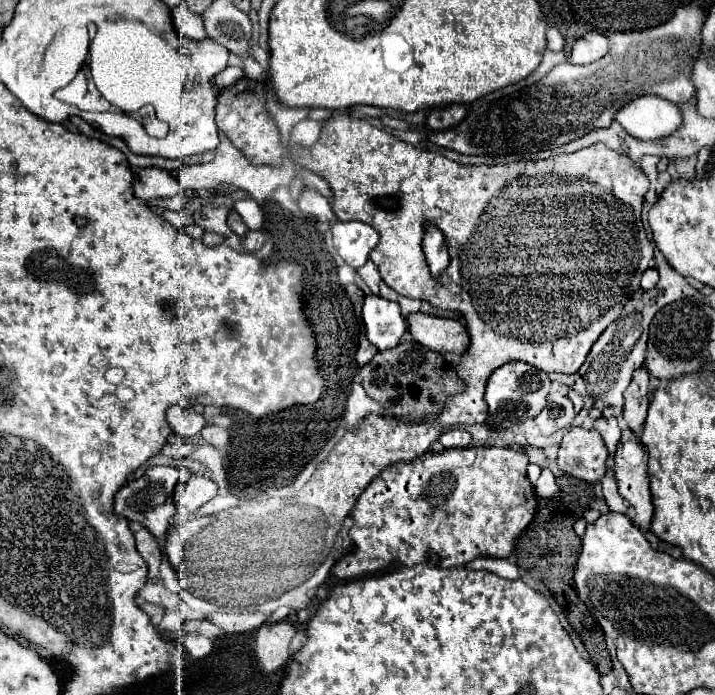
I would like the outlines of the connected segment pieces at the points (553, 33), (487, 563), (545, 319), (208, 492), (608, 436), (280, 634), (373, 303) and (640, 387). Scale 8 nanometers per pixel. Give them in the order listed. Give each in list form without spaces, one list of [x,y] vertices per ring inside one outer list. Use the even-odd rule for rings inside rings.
[[[549,27],[547,29],[547,49],[551,49],[551,51],[563,51],[563,45],[565,45],[565,39],[559,33],[559,29],[557,27]]]
[[[479,557],[475,561],[471,561],[467,565],[467,569],[487,569],[503,579],[517,579],[519,577],[519,569],[515,563],[511,563],[509,559],[491,559],[491,557]]]
[[[339,115],[333,117],[329,121],[329,125],[325,125],[325,129],[321,131],[321,137],[315,145],[311,145],[311,149],[305,151],[289,151],[289,157],[303,169],[313,171],[315,175],[319,175],[323,181],[329,183],[331,191],[333,191],[333,211],[337,215],[339,221],[363,221],[373,225],[381,239],[379,245],[371,251],[369,259],[375,263],[375,267],[379,269],[381,279],[395,289],[399,295],[411,297],[411,299],[423,299],[429,301],[433,307],[447,307],[453,311],[459,311],[465,319],[467,331],[469,331],[469,347],[467,351],[461,355],[459,363],[455,365],[459,379],[463,379],[467,383],[467,387],[457,393],[451,395],[447,399],[447,403],[443,405],[443,409],[439,411],[439,415],[435,419],[423,419],[423,421],[403,421],[397,417],[385,417],[385,415],[377,415],[377,413],[369,413],[365,415],[351,431],[347,431],[343,435],[343,439],[333,447],[333,451],[329,453],[329,457],[315,469],[313,477],[303,485],[303,489],[297,493],[297,497],[301,499],[303,507],[307,507],[307,511],[311,511],[311,515],[319,515],[319,519],[323,519],[327,523],[327,539],[337,539],[337,533],[341,531],[343,519],[351,513],[357,497],[363,493],[363,489],[371,483],[371,479],[375,479],[385,467],[397,463],[397,461],[411,461],[419,455],[423,455],[429,445],[443,433],[443,429],[447,427],[461,427],[461,425],[473,425],[473,423],[483,423],[487,419],[487,403],[485,403],[485,385],[489,375],[509,363],[509,361],[525,361],[531,363],[533,367],[545,371],[545,373],[565,373],[565,375],[573,375],[579,371],[579,367],[583,365],[585,357],[589,355],[595,339],[599,339],[599,335],[621,315],[623,305],[641,289],[639,287],[639,279],[643,275],[643,271],[649,267],[649,261],[653,259],[653,247],[645,235],[643,223],[641,223],[641,207],[643,207],[643,197],[649,189],[649,179],[643,171],[639,171],[631,159],[627,159],[627,155],[619,155],[617,151],[607,149],[603,143],[597,143],[593,147],[581,149],[577,153],[567,153],[567,155],[559,155],[553,159],[545,159],[545,161],[519,161],[519,163],[509,163],[509,165],[459,165],[439,153],[431,153],[431,151],[421,151],[409,143],[399,141],[397,137],[385,133],[383,129],[377,129],[369,123],[361,123],[359,119],[351,119],[349,115]],[[425,223],[433,223],[437,225],[447,241],[447,249],[449,249],[449,267],[439,275],[433,277],[429,273],[425,255],[423,255],[423,231],[425,231]]]
[[[191,475],[177,485],[175,503],[181,503],[189,513],[195,513],[201,505],[211,501],[217,493],[217,485],[203,475]]]
[[[597,419],[595,421],[595,429],[601,433],[607,449],[609,449],[609,457],[613,459],[615,457],[615,451],[617,451],[617,443],[621,439],[621,427],[617,423],[617,419]]]
[[[289,621],[281,623],[271,623],[263,625],[257,629],[257,639],[255,639],[255,655],[259,661],[259,669],[263,673],[271,673],[285,665],[289,659],[289,643],[295,637],[297,627],[291,625]]]
[[[367,295],[363,305],[363,319],[367,327],[367,339],[379,349],[391,349],[399,345],[401,335],[407,331],[405,319],[397,303],[377,295]]]
[[[645,367],[635,371],[631,385],[625,391],[625,409],[623,419],[627,421],[631,431],[639,431],[645,423],[645,415],[649,409],[649,373]]]

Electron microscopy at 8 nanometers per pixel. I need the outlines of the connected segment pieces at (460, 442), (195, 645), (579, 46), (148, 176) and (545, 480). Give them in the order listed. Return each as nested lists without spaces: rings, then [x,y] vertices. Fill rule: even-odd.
[[[451,429],[439,437],[439,443],[449,449],[451,447],[467,447],[471,443],[471,435],[465,429]]]
[[[189,633],[185,637],[185,645],[187,645],[187,651],[193,659],[203,659],[211,653],[213,649],[213,641],[209,641],[207,637],[203,635],[195,635],[195,633]]]
[[[589,31],[581,39],[575,41],[569,61],[575,65],[587,65],[587,63],[601,59],[607,51],[609,51],[607,37],[597,33],[597,31]]]
[[[147,167],[147,169],[141,169],[133,179],[133,193],[143,201],[173,197],[179,191],[181,191],[179,183],[165,169]]]
[[[543,469],[541,477],[535,483],[535,491],[537,491],[537,495],[541,499],[557,499],[557,501],[561,499],[561,489],[555,483],[555,477],[553,477],[553,473],[549,469]]]

